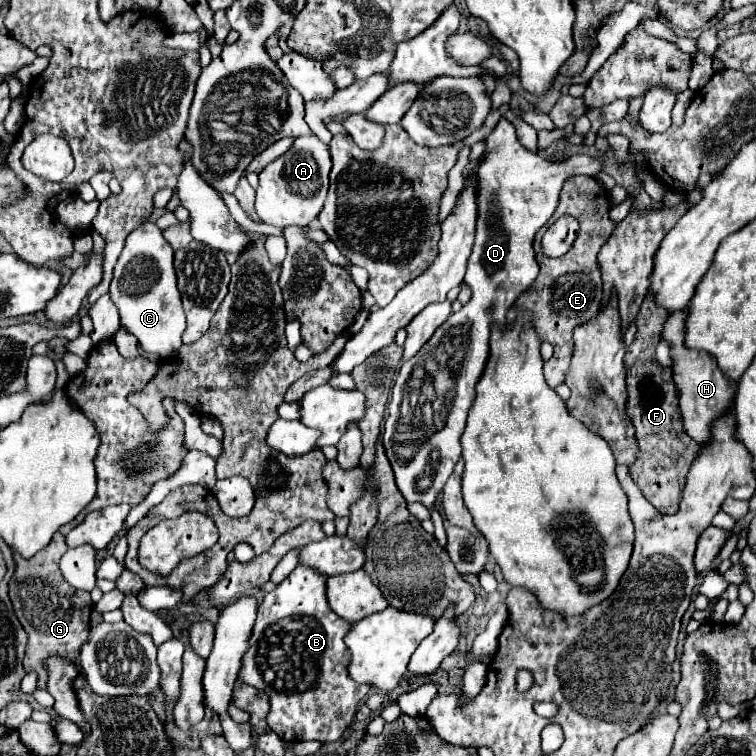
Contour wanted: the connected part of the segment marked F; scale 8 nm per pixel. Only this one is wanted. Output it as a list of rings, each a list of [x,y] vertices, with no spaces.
[[[645,295],[643,305],[637,315],[637,337],[627,347],[625,369],[627,369],[627,387],[629,387],[629,405],[627,415],[635,421],[639,457],[629,467],[631,479],[639,485],[643,497],[663,515],[677,513],[681,503],[681,491],[685,487],[687,473],[699,451],[697,443],[685,435],[681,423],[681,409],[677,401],[677,391],[671,379],[671,371],[663,369],[655,359],[655,347],[661,339],[661,329],[665,321],[665,311],[653,303],[653,295]]]

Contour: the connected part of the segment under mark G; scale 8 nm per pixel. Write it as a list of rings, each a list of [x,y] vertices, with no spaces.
[[[57,531],[53,535],[51,543],[43,547],[33,559],[25,559],[13,551],[15,559],[15,573],[9,581],[9,597],[15,607],[15,615],[19,617],[23,629],[29,635],[27,649],[25,649],[25,671],[37,671],[39,675],[39,687],[45,687],[47,673],[43,669],[43,659],[49,655],[65,655],[67,659],[73,659],[79,663],[79,649],[89,639],[89,621],[93,611],[93,601],[89,591],[77,591],[71,587],[59,569],[59,559],[67,551],[65,535]]]

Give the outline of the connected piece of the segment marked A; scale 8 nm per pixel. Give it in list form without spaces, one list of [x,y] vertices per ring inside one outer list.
[[[315,135],[297,137],[293,147],[285,155],[269,163],[259,173],[259,189],[255,199],[255,211],[259,219],[281,229],[289,225],[299,227],[309,225],[319,215],[325,203],[325,195],[329,189],[329,171],[331,171],[329,147],[323,145]]]

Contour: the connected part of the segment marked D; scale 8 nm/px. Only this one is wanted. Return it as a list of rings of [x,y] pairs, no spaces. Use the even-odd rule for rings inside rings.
[[[501,119],[497,127],[491,131],[489,137],[485,137],[487,149],[485,159],[481,167],[477,169],[479,175],[479,187],[477,187],[477,205],[479,205],[479,217],[477,217],[477,237],[473,245],[473,253],[467,263],[465,273],[465,285],[473,291],[471,301],[459,311],[453,313],[435,333],[433,337],[421,347],[421,351],[405,361],[399,369],[399,375],[395,377],[393,385],[393,399],[387,405],[387,419],[383,427],[383,447],[391,461],[391,467],[395,471],[397,487],[403,493],[407,503],[419,501],[425,507],[433,507],[437,493],[443,489],[445,481],[449,479],[455,463],[461,457],[461,445],[459,437],[465,431],[467,413],[469,407],[475,401],[475,385],[481,379],[481,373],[485,369],[485,363],[489,359],[489,337],[493,325],[499,329],[505,329],[505,313],[509,307],[517,301],[517,297],[531,287],[539,273],[539,265],[535,261],[533,251],[533,237],[535,233],[551,219],[553,211],[557,209],[559,195],[563,181],[573,175],[591,175],[603,171],[603,157],[601,155],[571,155],[569,159],[561,163],[547,163],[541,155],[525,149],[515,135],[515,127]]]

